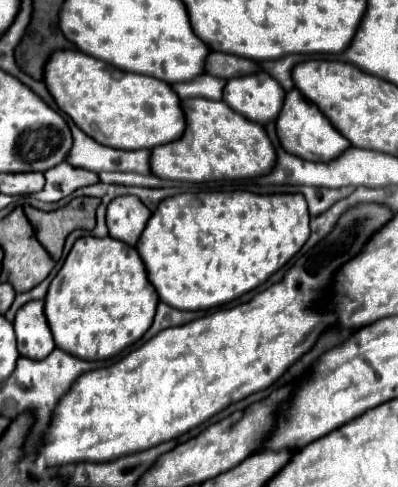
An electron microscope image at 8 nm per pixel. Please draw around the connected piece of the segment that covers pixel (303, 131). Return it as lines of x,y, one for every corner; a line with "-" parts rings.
296,87
286,93
284,107
282,107
278,121
276,121
276,131
278,131
282,147
288,149
292,155
302,157
306,161
328,163
352,147
348,143
348,139
328,121
328,117
314,103
304,99
304,95

